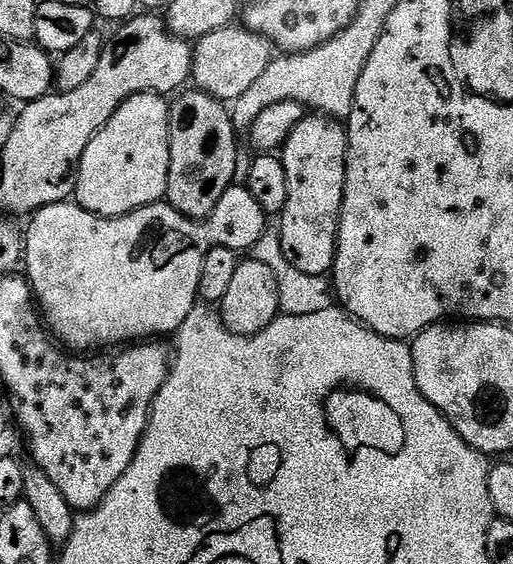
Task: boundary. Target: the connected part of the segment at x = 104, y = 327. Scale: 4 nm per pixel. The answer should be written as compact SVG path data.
M232 185L226 189L226 192L219 198L219 203L215 205L214 211L204 221L188 219L183 213L177 212L165 201L152 203L143 209L135 209L126 215L116 215L113 219L107 219L104 215L91 213L86 207L81 206L76 201L56 203L34 211L28 220L29 228L27 226L24 228L25 254L23 256L23 271L28 278L30 287L33 288L34 300L40 314L43 316L44 322L47 324L48 330L66 348L72 349L77 353L93 353L96 352L93 351L96 347L114 346L113 348L116 348L118 345L129 345L134 341L153 341L158 337L165 337L161 335L172 336L181 328L183 321L187 321L187 317L192 313L194 307L198 306L199 277L203 277L203 261L211 248L226 247L238 253L244 253L244 251L245 253L252 252L255 243L266 233L267 224L265 222L267 222L265 211L259 209L259 201L255 201L255 197L251 197L251 193L246 186Z

